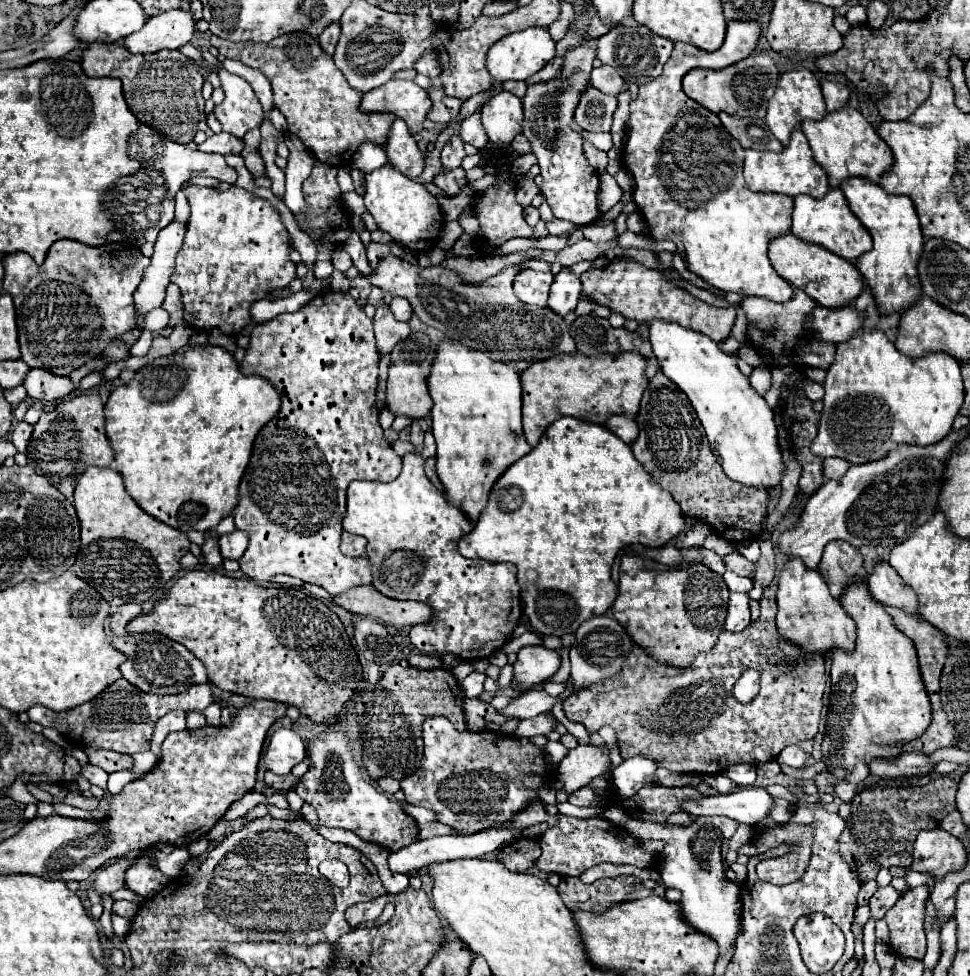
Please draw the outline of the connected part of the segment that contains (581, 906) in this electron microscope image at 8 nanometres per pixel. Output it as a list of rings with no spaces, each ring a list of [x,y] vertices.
[[[618,876],[618,878],[602,878],[592,884],[584,884],[580,878],[562,878],[558,884],[558,892],[568,910],[584,910],[602,914],[612,904],[622,904],[646,896],[664,896],[664,888],[658,886],[648,890],[642,886],[638,878]]]

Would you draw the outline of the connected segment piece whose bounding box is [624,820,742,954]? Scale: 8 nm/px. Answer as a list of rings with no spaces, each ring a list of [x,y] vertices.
[[[630,820],[624,824],[624,828],[636,838],[636,840],[662,840],[664,852],[662,852],[662,868],[660,876],[666,888],[676,888],[682,892],[682,914],[686,922],[690,922],[696,930],[704,932],[706,936],[714,938],[720,946],[720,954],[726,952],[740,930],[740,918],[742,918],[742,902],[740,902],[740,888],[738,884],[730,882],[724,876],[724,866],[722,866],[722,856],[720,856],[720,846],[722,846],[722,832],[710,822],[692,822],[688,826],[668,826],[668,824],[656,824],[656,822],[644,822],[644,820]]]

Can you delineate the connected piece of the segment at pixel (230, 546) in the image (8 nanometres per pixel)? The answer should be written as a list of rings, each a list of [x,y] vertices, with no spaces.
[[[240,530],[220,536],[220,552],[224,558],[238,560],[246,552],[246,548],[248,548],[248,536]]]

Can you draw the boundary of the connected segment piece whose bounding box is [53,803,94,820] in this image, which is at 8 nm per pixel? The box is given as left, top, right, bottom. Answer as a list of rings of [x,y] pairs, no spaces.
[[[64,803],[54,804],[53,807],[55,809],[55,813],[61,816],[87,820],[94,819],[88,811]]]

